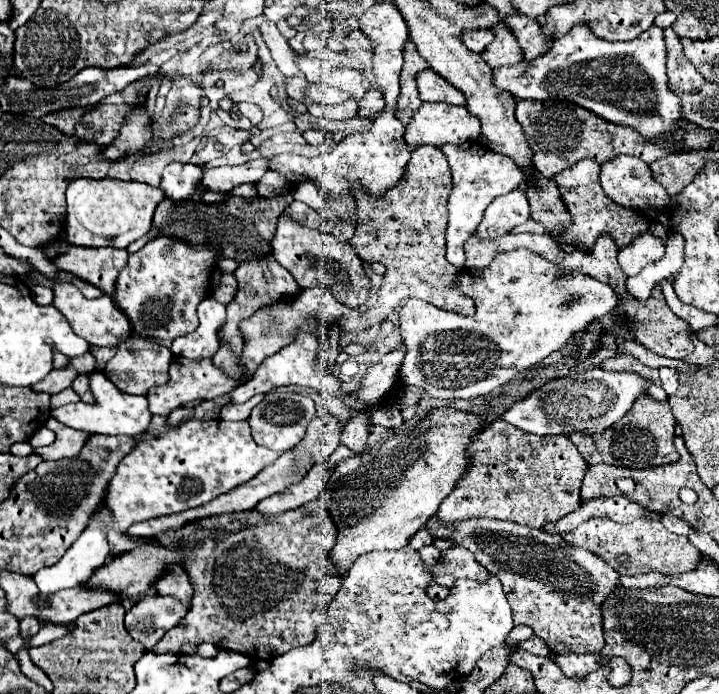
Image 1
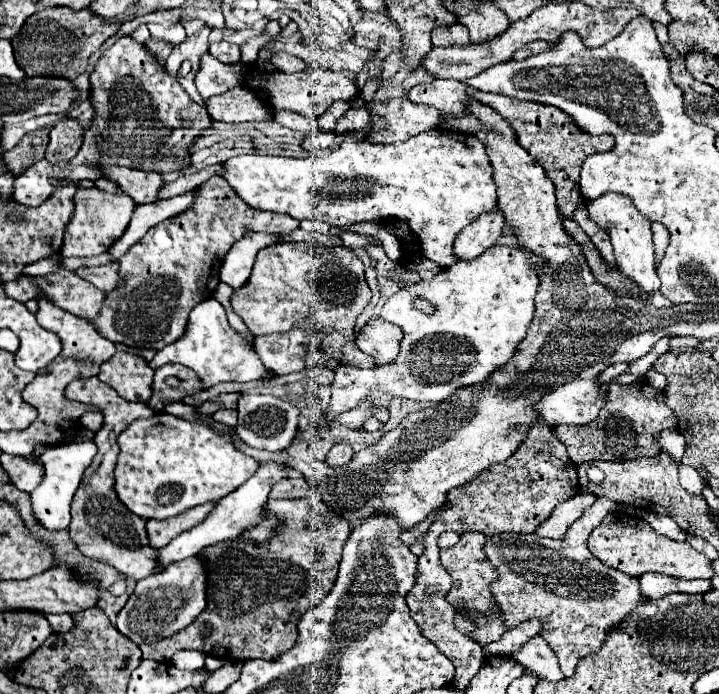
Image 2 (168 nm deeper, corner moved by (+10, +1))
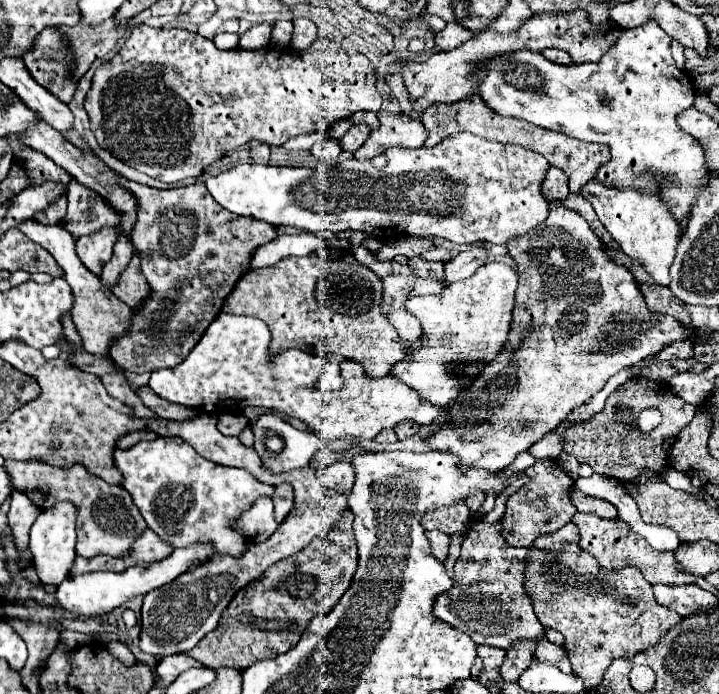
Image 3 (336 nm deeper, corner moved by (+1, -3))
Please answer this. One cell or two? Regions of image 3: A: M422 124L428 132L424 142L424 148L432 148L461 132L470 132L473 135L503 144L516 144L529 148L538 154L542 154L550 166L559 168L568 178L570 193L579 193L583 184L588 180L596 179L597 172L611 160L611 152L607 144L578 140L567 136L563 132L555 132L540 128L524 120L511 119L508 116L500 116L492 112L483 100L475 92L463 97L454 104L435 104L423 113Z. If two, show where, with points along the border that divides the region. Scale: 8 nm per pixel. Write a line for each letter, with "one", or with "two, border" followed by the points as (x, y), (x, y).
A: one

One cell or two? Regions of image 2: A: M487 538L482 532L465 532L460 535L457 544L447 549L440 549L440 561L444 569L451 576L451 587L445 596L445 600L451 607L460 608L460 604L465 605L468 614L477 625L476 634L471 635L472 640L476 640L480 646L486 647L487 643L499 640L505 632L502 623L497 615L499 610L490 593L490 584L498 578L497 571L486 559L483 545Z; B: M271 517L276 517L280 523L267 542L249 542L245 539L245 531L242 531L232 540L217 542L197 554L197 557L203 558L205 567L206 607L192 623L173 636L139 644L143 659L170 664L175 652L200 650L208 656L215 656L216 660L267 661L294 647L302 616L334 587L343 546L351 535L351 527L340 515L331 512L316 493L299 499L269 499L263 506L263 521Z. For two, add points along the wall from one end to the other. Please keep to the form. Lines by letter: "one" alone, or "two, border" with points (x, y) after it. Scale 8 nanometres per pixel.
A: one
B: one

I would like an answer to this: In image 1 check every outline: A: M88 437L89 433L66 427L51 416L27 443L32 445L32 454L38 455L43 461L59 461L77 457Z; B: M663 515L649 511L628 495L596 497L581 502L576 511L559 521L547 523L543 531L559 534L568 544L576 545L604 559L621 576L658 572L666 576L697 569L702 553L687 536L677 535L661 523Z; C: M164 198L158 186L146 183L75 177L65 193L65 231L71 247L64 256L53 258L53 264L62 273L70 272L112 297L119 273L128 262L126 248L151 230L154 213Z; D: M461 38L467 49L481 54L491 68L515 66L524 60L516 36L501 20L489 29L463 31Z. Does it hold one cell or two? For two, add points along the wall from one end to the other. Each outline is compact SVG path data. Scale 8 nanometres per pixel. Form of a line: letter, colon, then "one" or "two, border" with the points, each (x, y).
A: two, border (44, 426), (47, 426), (54, 433), (55, 438), (50, 444), (32, 448)
B: two, border (660, 520), (641, 517), (628, 522), (618, 522), (607, 517), (593, 517), (560, 535)
C: two, border (70, 245), (98, 247), (125, 248)
D: two, border (488, 29), (491, 31), (493, 38), (480, 53)

